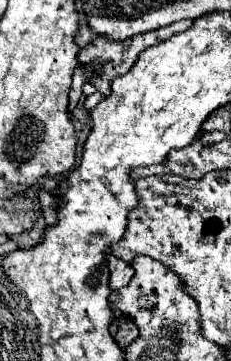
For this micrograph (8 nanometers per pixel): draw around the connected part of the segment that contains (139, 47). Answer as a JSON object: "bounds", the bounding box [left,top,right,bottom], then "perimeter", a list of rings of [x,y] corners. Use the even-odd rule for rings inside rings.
{"bounds":[80,19,192,95],"perimeter":[[[184,19],[184,21],[180,21],[180,23],[170,23],[168,27],[162,27],[162,29],[156,29],[156,31],[148,31],[148,33],[144,33],[144,35],[136,35],[136,37],[126,39],[126,41],[92,39],[92,43],[90,43],[90,45],[86,45],[86,47],[80,51],[80,67],[82,67],[82,65],[88,65],[90,61],[98,61],[98,63],[100,63],[100,73],[98,73],[98,75],[88,77],[88,81],[96,87],[96,91],[98,91],[98,93],[108,95],[108,93],[110,93],[110,81],[112,81],[116,75],[124,75],[124,73],[126,73],[126,71],[136,63],[136,59],[138,59],[140,51],[144,51],[146,47],[156,45],[156,43],[160,43],[160,41],[164,41],[164,39],[168,39],[168,37],[176,35],[176,33],[186,31],[190,25],[192,25],[192,19]]]}

